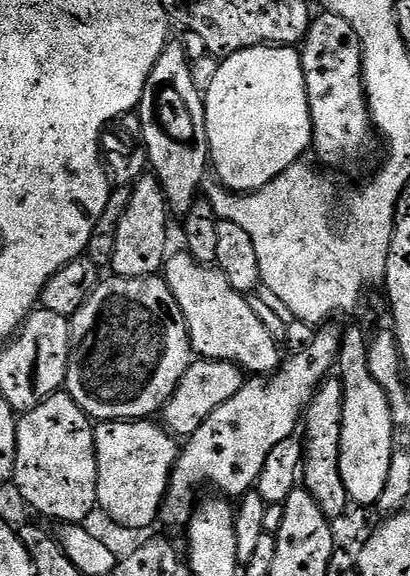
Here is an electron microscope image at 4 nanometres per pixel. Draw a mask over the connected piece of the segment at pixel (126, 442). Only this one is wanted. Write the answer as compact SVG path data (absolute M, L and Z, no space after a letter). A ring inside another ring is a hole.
M152 418L142 420L105 420L95 425L96 502L116 524L124 528L148 528L161 515L172 467L178 455L178 440L163 423Z

